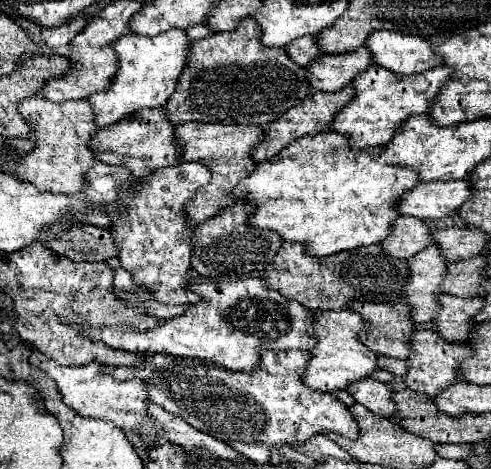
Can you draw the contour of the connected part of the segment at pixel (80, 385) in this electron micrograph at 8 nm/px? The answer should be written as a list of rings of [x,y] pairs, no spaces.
[[[31,347],[31,359],[29,361],[33,367],[43,369],[57,383],[57,389],[59,389],[63,403],[69,405],[71,409],[75,409],[79,415],[111,421],[121,429],[133,429],[151,443],[157,443],[161,439],[159,429],[147,417],[147,389],[145,389],[143,381],[139,381],[135,377],[125,379],[125,381],[117,381],[109,373],[105,373],[101,363],[89,363],[89,365],[79,365],[79,367],[63,367],[55,361],[47,359],[35,347]]]

